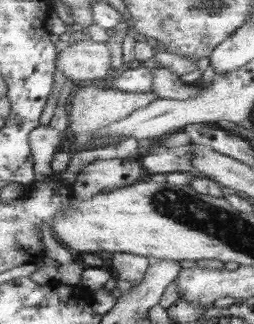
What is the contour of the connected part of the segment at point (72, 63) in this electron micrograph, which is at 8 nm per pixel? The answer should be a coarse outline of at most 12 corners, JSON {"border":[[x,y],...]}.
{"border":[[79,41],[60,51],[66,79],[107,80],[106,42]]}

